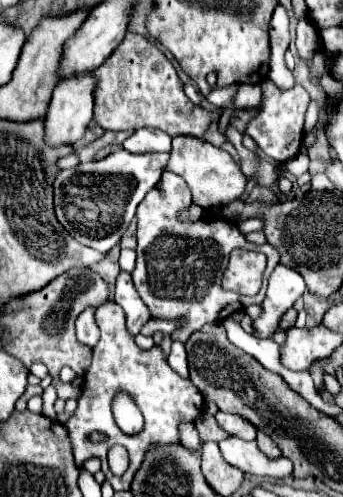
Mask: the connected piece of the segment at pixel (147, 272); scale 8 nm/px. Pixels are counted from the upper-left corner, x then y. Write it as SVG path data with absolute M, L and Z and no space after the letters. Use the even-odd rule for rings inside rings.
M164 171L160 189L154 187L138 205L138 213L136 213L138 259L136 259L136 269L132 273L140 299L156 317L160 319L186 317L186 325L172 333L172 339L180 339L182 343L186 343L190 333L200 331L206 323L224 321L232 313L242 311L246 305L260 305L266 293L268 277L280 261L280 255L272 245L268 243L254 245L246 241L246 235L232 221L224 221L224 219L212 219L212 221L200 219L186 223L180 221L178 211L186 207L190 207L188 185L176 173ZM236 247L254 249L268 257L262 282L264 287L256 297L246 299L242 295L230 295L230 291L222 289L222 273L226 271L230 251Z

